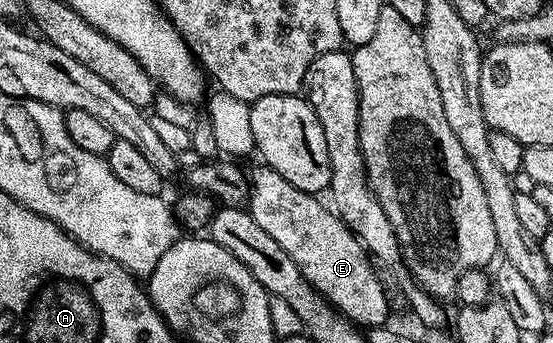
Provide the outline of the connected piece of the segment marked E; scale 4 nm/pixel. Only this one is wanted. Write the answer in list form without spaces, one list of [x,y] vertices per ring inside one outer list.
[[[260,166],[248,173],[247,210],[287,250],[301,268],[306,280],[326,297],[341,315],[357,326],[381,324],[389,316],[389,300],[379,277],[373,273],[374,261],[361,241],[350,232],[332,207],[320,204],[316,195],[291,186],[274,168]]]

